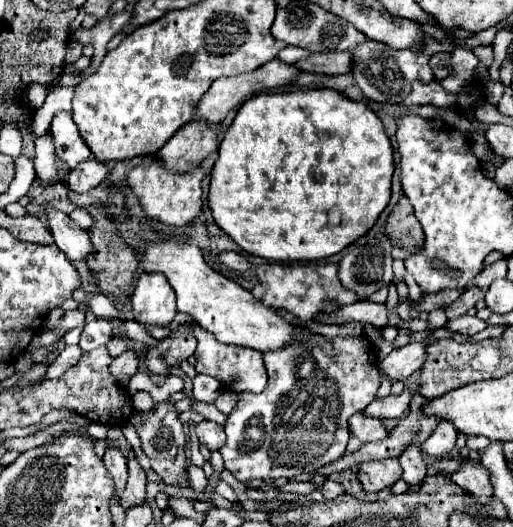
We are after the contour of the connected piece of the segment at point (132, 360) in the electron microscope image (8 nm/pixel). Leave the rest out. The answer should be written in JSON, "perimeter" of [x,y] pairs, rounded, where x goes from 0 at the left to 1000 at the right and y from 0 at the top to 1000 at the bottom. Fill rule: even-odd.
{"perimeter":[[[246,664],[246,668],[242,668],[242,672],[234,672],[230,679],[222,679],[222,683],[218,683],[218,691],[214,691],[218,713],[226,713],[222,721],[230,721],[230,725],[234,725],[238,710],[257,713],[257,710],[269,702],[273,687],[277,687],[277,679],[273,679],[273,672],[269,672],[269,668],[261,668],[261,664]]]}

